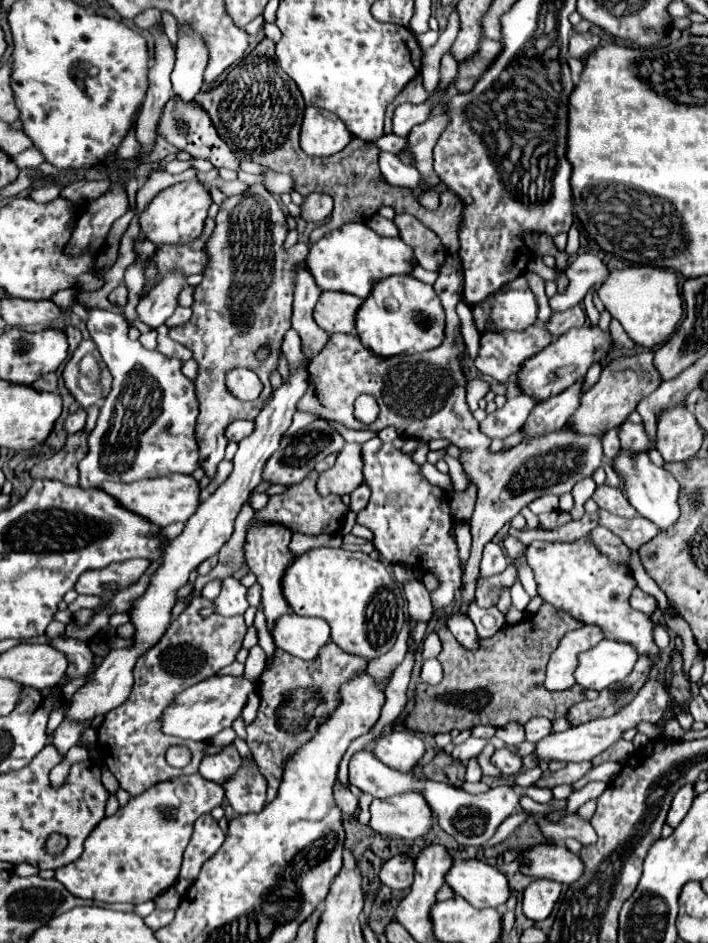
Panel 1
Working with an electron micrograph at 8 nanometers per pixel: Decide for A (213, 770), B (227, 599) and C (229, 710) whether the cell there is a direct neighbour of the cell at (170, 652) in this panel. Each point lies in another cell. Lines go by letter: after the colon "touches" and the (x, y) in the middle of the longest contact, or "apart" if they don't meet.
A: touches (198, 764)
B: touches (229, 615)
C: touches (170, 703)

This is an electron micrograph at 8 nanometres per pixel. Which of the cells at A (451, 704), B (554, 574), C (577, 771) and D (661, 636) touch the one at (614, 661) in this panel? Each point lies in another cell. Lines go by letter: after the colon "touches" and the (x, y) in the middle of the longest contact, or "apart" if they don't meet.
A: touches (582, 686)
B: touches (625, 642)
C: apart
D: apart

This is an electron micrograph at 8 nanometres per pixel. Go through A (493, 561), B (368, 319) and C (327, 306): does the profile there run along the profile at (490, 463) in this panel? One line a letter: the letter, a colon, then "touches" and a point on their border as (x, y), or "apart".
A: touches (481, 557)
B: touches (407, 352)
C: touches (342, 332)

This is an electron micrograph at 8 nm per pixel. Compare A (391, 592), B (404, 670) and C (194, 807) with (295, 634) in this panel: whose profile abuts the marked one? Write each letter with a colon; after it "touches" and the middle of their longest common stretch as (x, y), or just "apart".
A: touches (317, 616)
B: apart
C: apart

